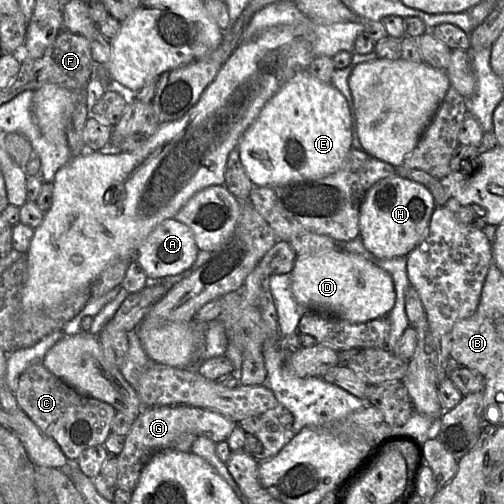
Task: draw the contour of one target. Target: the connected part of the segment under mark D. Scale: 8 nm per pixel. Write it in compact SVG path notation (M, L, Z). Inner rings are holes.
M335 248L324 254L296 257L289 273L296 302L306 311L323 312L351 323L387 316L396 301L391 275L361 255Z

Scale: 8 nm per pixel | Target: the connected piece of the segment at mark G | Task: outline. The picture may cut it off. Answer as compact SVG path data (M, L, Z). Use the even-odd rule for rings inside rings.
M186 405L144 408L125 436L123 450L117 455L116 488L133 491L149 460L160 451L174 449L177 441L186 437L193 437L196 440L199 436L205 436L214 443L220 443L228 439L237 424L217 412Z

